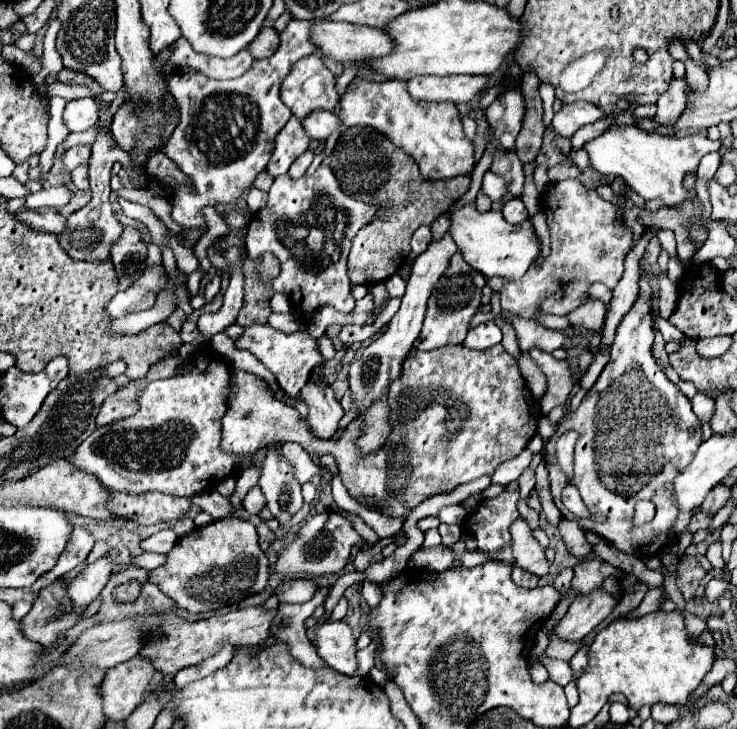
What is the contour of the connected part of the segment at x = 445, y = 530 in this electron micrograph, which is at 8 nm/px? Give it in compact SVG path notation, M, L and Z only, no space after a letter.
M441 524L439 534L443 536L443 544L453 546L461 538L461 526L457 526L457 524Z

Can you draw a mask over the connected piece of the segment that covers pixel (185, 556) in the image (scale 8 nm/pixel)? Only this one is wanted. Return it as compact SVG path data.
M229 516L225 520L211 522L203 528L195 528L187 536L179 538L173 550L167 554L167 562L161 568L153 570L149 580L157 584L165 596L173 598L179 608L191 614L199 614L199 612L211 612L211 610L239 604L247 596L261 592L267 586L267 578L269 578L269 560L259 548L255 526L237 516Z

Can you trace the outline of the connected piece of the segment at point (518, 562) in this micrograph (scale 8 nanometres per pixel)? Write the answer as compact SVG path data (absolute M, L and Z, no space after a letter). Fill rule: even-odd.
M515 520L511 526L511 550L513 550L513 564L521 570L531 574L543 576L549 570L549 562L545 558L545 550L533 538L531 528L525 520Z

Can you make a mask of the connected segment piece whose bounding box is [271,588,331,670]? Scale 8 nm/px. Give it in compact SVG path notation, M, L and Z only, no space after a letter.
M319 588L305 604L279 604L279 618L275 618L275 626L271 626L271 634L289 646L291 656L313 670L325 668L327 664L315 654L315 648L305 634L305 620L315 612L315 608L325 604L329 590L331 588Z

